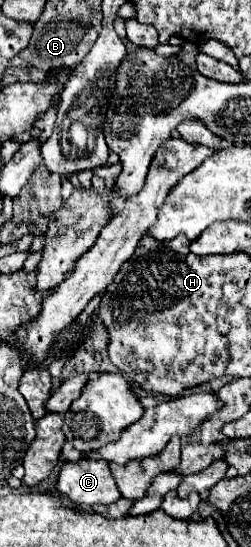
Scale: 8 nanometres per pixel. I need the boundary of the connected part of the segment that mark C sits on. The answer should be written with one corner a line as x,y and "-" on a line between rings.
101,459
65,463
59,471
57,491
65,493
79,507
91,507
97,503
109,505
121,497
117,483
109,471
109,463

